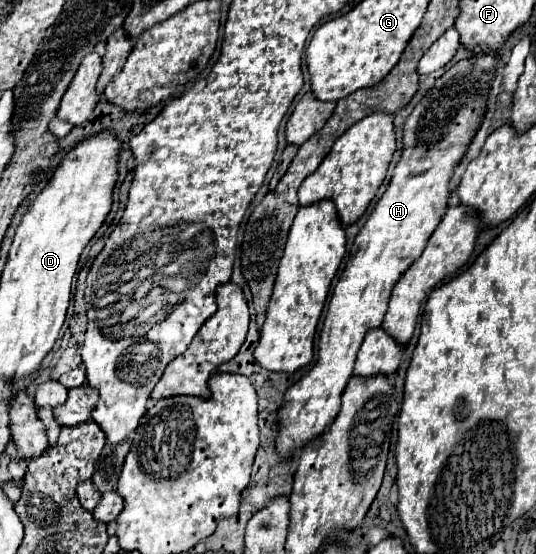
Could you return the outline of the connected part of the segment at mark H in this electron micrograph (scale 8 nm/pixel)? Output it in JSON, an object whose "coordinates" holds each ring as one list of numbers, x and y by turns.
{"coordinates":[[476,53,476,55,470,55,470,57,454,63,442,77,434,79,432,89,428,89,422,95,422,99,418,101,418,105,412,109,410,117,406,119,402,157,394,167,392,179,386,185,384,195,378,199,378,203,374,205,374,211,368,215,364,227,356,235,352,251,350,251,350,261,346,263,342,277,338,279,336,287,332,291,332,297,328,303,328,313,326,313,320,341,318,341,318,361,284,395,284,405,280,409,280,421,278,421,280,431,276,437,276,449,280,455,290,457,296,451,296,447,302,447,308,441,312,441,314,437,318,437,318,433,322,433,322,429,326,429,326,425,330,425,330,421,338,415,340,395,342,395,348,379,352,377,354,361,356,361,356,355,358,355,358,349,364,341,366,331,382,325,394,283,422,255,426,241,430,239,430,235,434,233,442,215,448,209,452,175,454,175,456,167,460,165,462,157,466,155,468,147,472,145,476,131,482,125,482,119,484,119,484,115,488,111,488,103,490,103,492,83,496,81,498,69,500,69,500,55,494,55,494,53,482,53,482,55]]}

